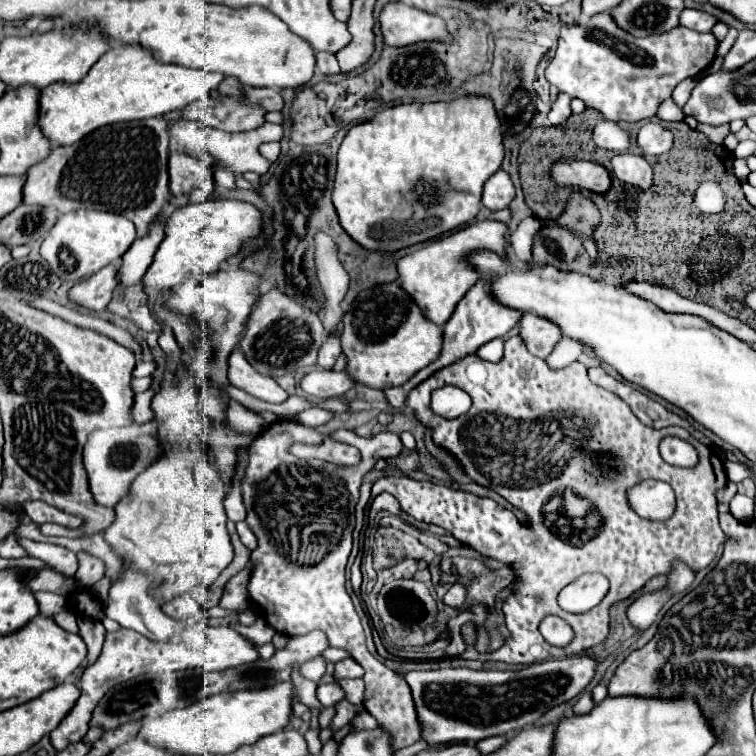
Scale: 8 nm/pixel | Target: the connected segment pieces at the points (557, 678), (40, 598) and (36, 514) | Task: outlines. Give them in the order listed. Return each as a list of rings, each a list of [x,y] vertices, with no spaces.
[[[587,656],[555,658],[521,668],[519,672],[499,670],[419,670],[403,678],[411,686],[413,700],[423,724],[423,738],[431,744],[479,742],[489,736],[505,736],[535,724],[547,710],[573,700],[591,682],[597,662]]]
[[[35,592],[33,596],[35,596],[35,600],[37,600],[39,608],[41,608],[41,614],[45,614],[45,616],[55,616],[55,614],[67,610],[67,602],[59,594],[53,594],[53,592]]]
[[[25,502],[23,504],[23,510],[25,514],[35,522],[35,524],[47,524],[47,522],[55,522],[55,524],[61,524],[65,528],[81,528],[83,526],[83,520],[79,516],[73,516],[73,514],[67,514],[67,512],[61,512],[45,502]]]

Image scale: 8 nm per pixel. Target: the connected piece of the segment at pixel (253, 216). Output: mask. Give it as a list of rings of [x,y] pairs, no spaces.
[[[205,200],[175,210],[165,222],[165,238],[143,278],[149,294],[149,306],[153,308],[159,292],[175,288],[189,276],[217,272],[221,262],[235,256],[249,240],[259,236],[261,222],[263,214],[243,200]]]

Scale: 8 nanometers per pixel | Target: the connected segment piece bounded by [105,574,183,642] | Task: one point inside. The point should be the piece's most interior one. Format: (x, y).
(127, 604)

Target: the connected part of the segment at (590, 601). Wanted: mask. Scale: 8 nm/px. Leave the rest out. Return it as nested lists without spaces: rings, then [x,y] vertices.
[[[583,574],[559,594],[559,606],[565,612],[581,614],[595,608],[609,592],[609,580],[603,574]]]

